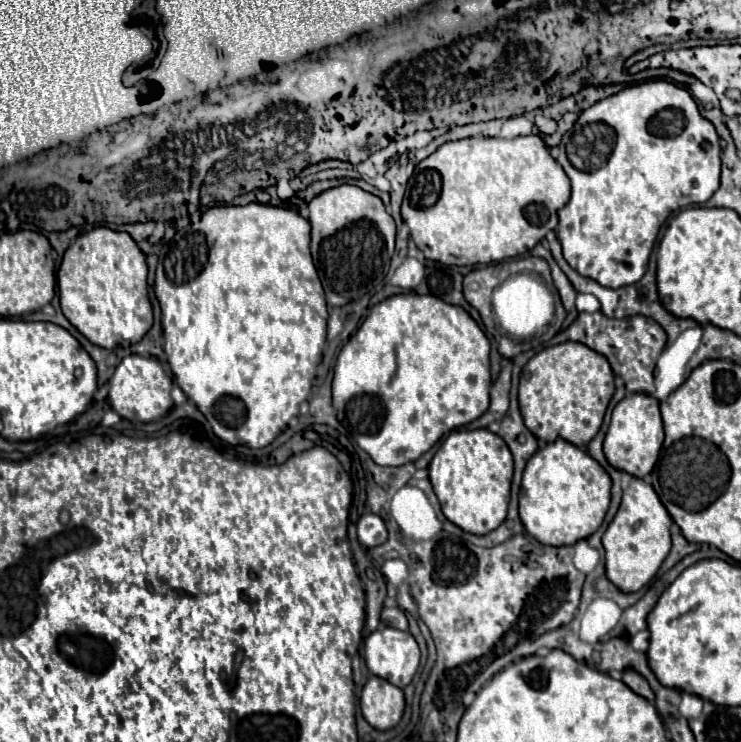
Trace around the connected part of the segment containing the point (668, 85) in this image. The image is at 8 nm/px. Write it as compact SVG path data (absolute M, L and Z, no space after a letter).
M668 80L642 82L642 84L636 84L636 86L624 88L618 94L614 94L614 96L598 100L596 104L592 104L588 110L584 110L580 114L580 118L574 122L574 126L564 134L564 138L562 138L562 142L560 142L558 148L560 148L560 154L558 154L556 160L562 164L564 172L568 174L568 178L572 182L572 196L570 196L568 204L558 210L560 222L556 226L556 234L558 234L558 240L562 244L564 258L568 260L568 264L578 274L582 274L586 278L592 278L592 280L596 280L596 282L600 282L602 286L608 286L608 288L620 288L620 286L636 284L644 276L644 272L646 272L650 252L652 252L654 242L658 238L660 226L666 222L666 218L674 210L686 208L690 204L704 204L718 190L718 186L720 186L720 152L722 152L722 148L720 148L718 132L712 126L712 122L706 120L700 114L700 108L698 108L694 96L688 90L684 90L682 86L678 86L674 82L668 82Z

